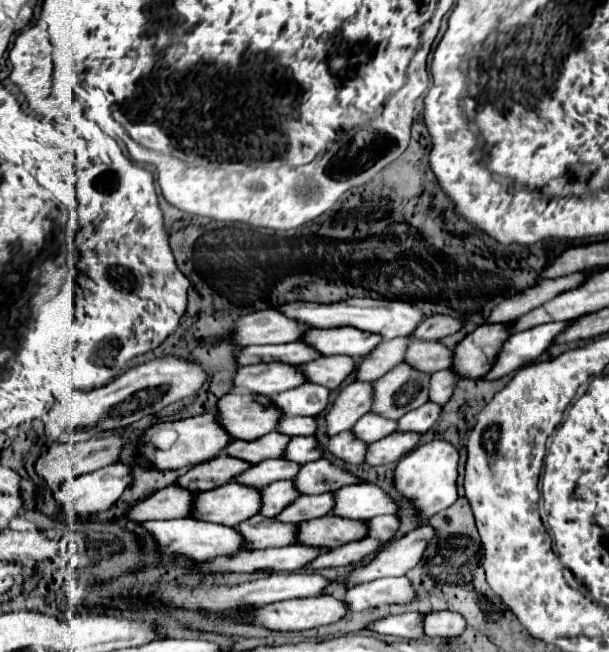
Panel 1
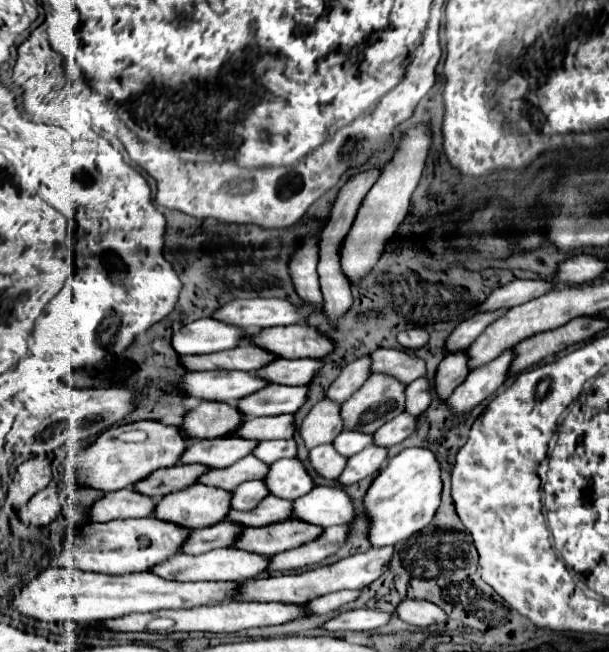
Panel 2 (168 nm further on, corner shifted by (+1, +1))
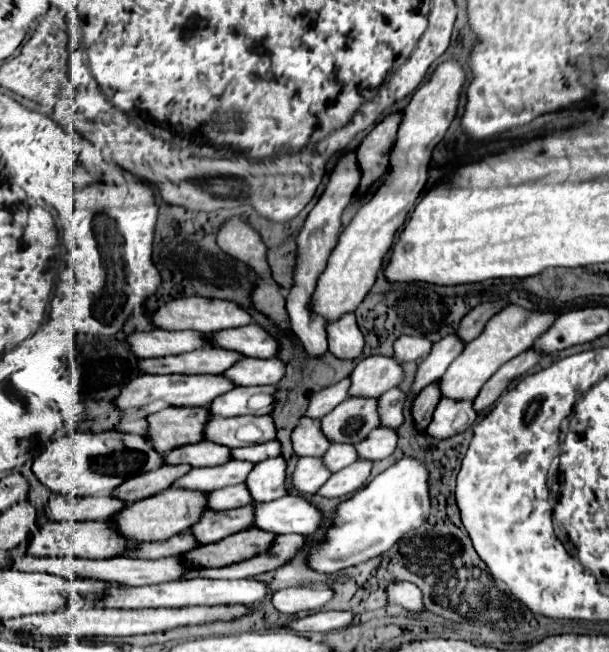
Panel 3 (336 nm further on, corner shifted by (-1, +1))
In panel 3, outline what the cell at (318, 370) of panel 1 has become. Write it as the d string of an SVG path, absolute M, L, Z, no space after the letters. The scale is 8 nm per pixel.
M245 358L243 362L235 364L225 372L227 378L235 380L239 386L255 386L255 384L277 384L285 378L287 364L279 358L259 360L259 358Z

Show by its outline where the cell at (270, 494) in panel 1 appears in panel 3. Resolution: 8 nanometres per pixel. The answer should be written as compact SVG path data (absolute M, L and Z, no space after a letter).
M235 484L231 488L221 488L215 492L209 492L209 506L213 510L231 510L245 504L251 504L253 496L249 494L249 488L245 484Z

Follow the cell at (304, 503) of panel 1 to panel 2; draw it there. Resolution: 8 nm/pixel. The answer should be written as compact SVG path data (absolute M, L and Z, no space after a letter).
M267 496L267 500L261 500L261 504L257 504L257 508L253 508L249 512L229 510L227 520L235 522L235 524L243 524L243 526L267 526L267 524L289 520L289 516L291 516L289 500Z

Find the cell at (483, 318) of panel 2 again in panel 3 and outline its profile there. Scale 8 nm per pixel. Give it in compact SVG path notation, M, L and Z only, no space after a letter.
M449 334L449 336L441 338L439 342L435 342L431 354L419 364L415 384L413 384L413 392L417 394L427 384L439 380L445 374L445 370L449 368L449 364L463 352L463 348L465 348L463 340L455 334Z

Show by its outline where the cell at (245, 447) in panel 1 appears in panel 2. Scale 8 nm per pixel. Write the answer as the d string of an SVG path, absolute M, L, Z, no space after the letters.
M213 438L213 440L189 440L181 464L205 464L207 468L227 468L247 456L257 446L255 440L243 438Z

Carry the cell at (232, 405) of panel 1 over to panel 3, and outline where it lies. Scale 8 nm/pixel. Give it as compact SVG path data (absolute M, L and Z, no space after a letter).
M171 406L151 414L147 436L153 438L155 448L167 454L183 444L195 444L205 438L205 426L211 418L209 408L181 408Z

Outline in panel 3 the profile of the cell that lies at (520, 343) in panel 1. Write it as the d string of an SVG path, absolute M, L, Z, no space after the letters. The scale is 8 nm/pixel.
M441 398L427 432L433 438L451 438L465 432L477 420L473 400L447 400Z

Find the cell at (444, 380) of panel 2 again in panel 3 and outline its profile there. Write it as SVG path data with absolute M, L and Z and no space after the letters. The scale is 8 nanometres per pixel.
M433 382L429 384L427 388L423 388L419 394L417 394L417 400L413 402L413 418L415 418L415 424L419 430L425 430L431 422L431 416L437 408L441 400L441 388L439 388L439 382Z

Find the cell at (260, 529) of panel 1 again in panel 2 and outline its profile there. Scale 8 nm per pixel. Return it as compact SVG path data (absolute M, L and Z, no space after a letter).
M217 522L207 528L191 530L189 540L185 540L185 554L203 554L215 548L227 548L241 534L241 526L233 522Z

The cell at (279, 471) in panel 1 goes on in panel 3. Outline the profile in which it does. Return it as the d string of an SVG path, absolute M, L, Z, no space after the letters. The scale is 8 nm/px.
M229 460L223 466L215 468L193 468L183 480L179 480L177 486L191 488L191 490L203 490L203 492L213 492L231 484L241 484L247 480L253 464L243 462L243 460Z

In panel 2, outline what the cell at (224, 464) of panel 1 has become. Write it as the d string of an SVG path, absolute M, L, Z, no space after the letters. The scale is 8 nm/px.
M175 464L173 468L159 468L157 472L149 474L145 480L139 480L133 490L139 494L145 494L153 500L163 498L165 494L183 490L197 482L197 478L207 472L207 466L201 464Z

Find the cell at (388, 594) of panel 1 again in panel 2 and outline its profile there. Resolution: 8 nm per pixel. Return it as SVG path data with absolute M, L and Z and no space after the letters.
M341 590L341 592L331 592L327 596L317 596L317 600L311 600L305 604L307 614L327 614L339 610L343 604L355 600L359 596L359 590Z

